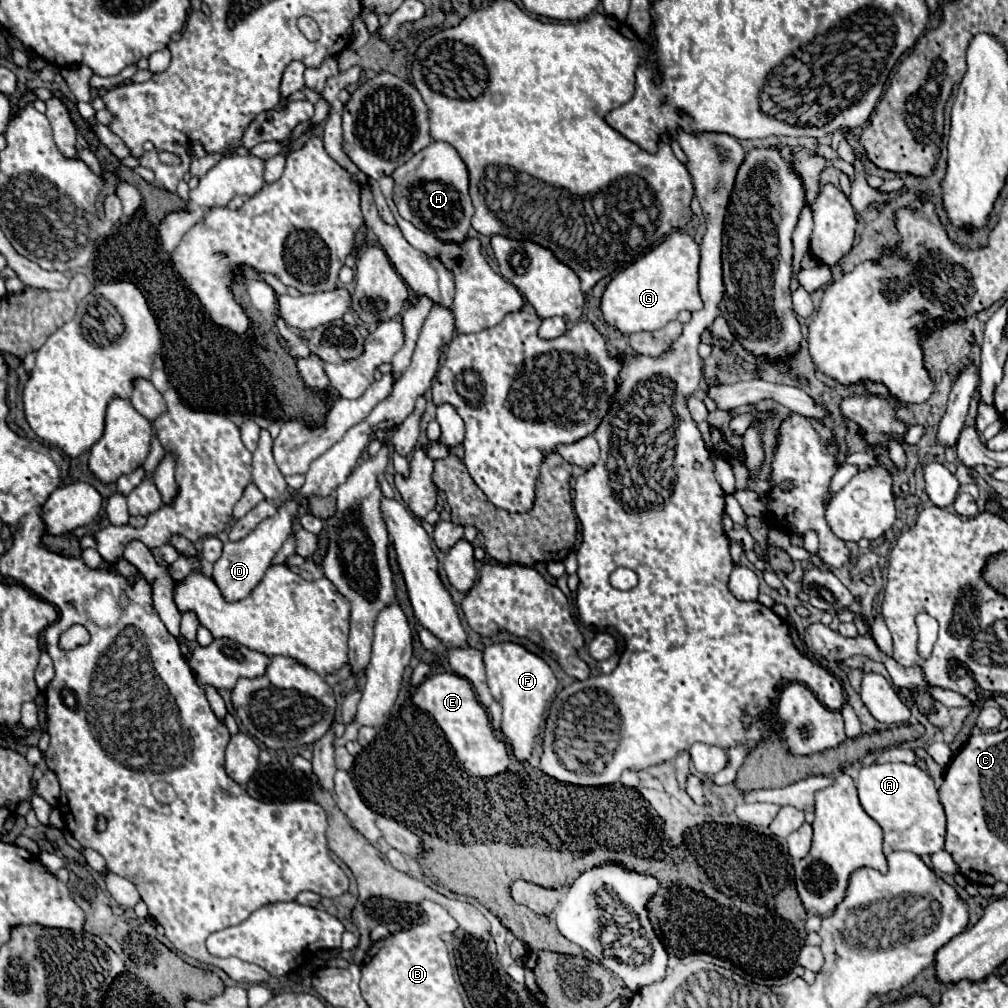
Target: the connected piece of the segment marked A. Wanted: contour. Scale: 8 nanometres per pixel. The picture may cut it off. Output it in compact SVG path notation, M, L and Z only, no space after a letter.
M871 764L861 768L857 792L863 810L883 828L883 854L907 850L917 856L929 856L943 850L945 812L937 796L935 782L917 764Z

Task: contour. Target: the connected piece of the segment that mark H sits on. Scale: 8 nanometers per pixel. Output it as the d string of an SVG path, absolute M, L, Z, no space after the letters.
M433 142L417 152L409 162L393 172L393 200L399 214L423 232L431 232L441 240L465 240L471 228L473 206L469 198L469 172L457 150L447 142Z

